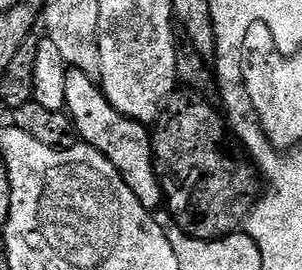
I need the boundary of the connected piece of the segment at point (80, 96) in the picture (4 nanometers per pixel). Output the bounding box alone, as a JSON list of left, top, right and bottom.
[64,68,163,210]

